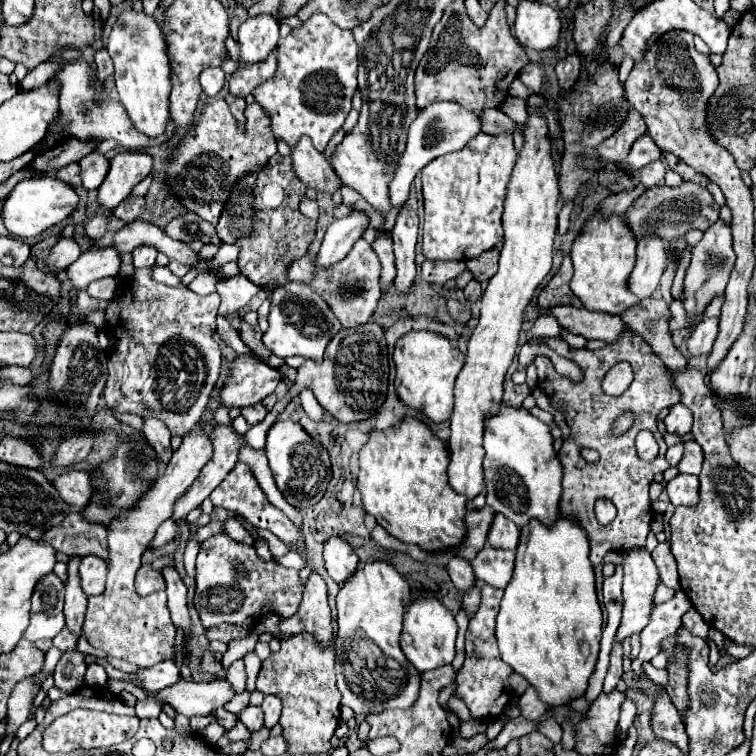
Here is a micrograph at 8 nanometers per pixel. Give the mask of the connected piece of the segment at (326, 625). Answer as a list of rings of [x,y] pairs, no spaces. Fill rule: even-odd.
[[[312,573],[306,581],[302,603],[296,615],[278,623],[280,633],[310,633],[322,647],[330,645],[332,639],[332,617],[326,597],[326,583],[318,573]]]

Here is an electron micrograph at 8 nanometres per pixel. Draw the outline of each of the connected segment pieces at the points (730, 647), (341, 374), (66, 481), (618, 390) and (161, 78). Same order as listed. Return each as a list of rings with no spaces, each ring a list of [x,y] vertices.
[[[724,639],[724,645],[726,645],[726,653],[730,653],[736,659],[746,657],[754,651],[754,647],[744,647],[744,645],[738,645],[738,643],[730,643],[730,639]]]
[[[372,323],[372,331],[342,329],[332,337],[332,343],[328,343],[324,359],[320,363],[312,363],[310,359],[306,359],[302,367],[298,369],[298,377],[294,385],[290,387],[288,397],[278,401],[274,409],[266,415],[266,419],[260,421],[260,425],[254,425],[250,427],[248,433],[244,433],[244,441],[250,449],[254,451],[264,449],[268,429],[272,427],[280,411],[286,407],[290,397],[296,397],[304,387],[312,389],[318,403],[338,421],[354,423],[354,421],[362,421],[376,415],[388,391],[388,351],[386,351],[386,339],[384,339],[382,327]]]
[[[66,469],[60,477],[54,479],[54,487],[58,489],[60,497],[74,507],[84,507],[90,501],[92,487],[86,471]]]
[[[618,363],[614,365],[604,381],[602,381],[602,389],[608,395],[622,395],[633,381],[632,367],[629,363]]]
[[[124,11],[112,27],[108,39],[108,53],[114,61],[114,79],[122,105],[126,107],[134,127],[146,137],[160,137],[166,133],[170,121],[170,63],[166,57],[164,35],[154,17],[144,15],[144,11]]]

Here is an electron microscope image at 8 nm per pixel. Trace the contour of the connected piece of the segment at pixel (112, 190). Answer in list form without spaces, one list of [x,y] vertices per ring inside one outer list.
[[[142,151],[118,153],[110,159],[110,171],[98,187],[98,203],[114,209],[124,201],[134,185],[138,185],[152,171],[152,157]]]

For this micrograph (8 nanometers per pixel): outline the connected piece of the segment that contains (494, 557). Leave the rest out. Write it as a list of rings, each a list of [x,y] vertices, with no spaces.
[[[484,547],[472,561],[472,569],[478,581],[504,589],[512,579],[514,551],[500,551],[494,547]]]

